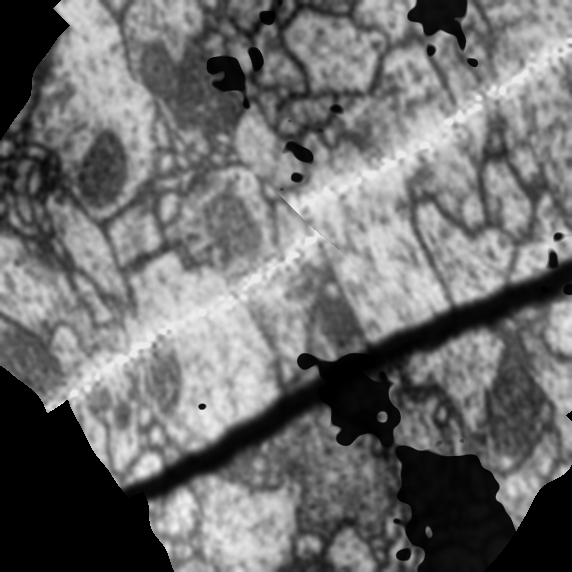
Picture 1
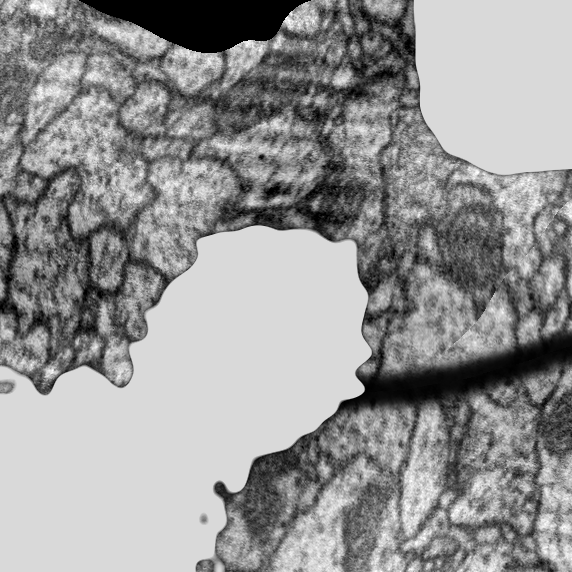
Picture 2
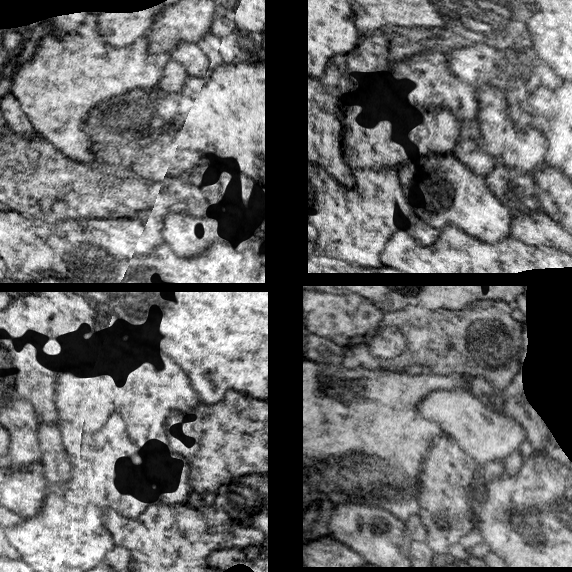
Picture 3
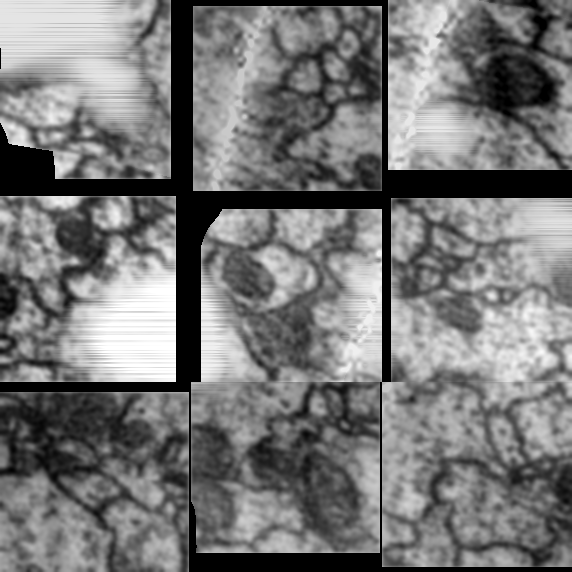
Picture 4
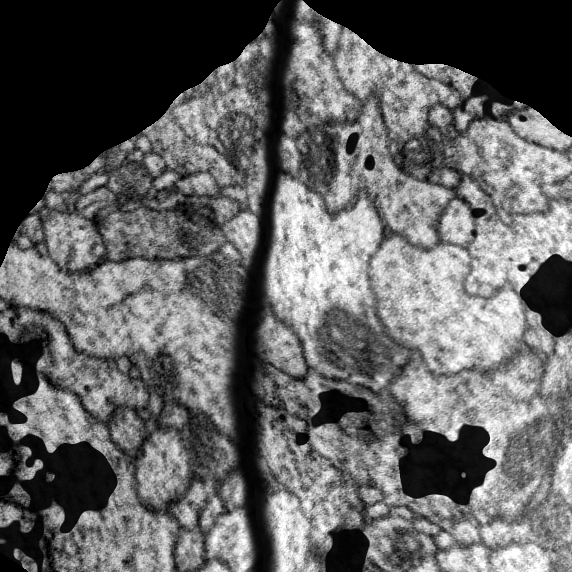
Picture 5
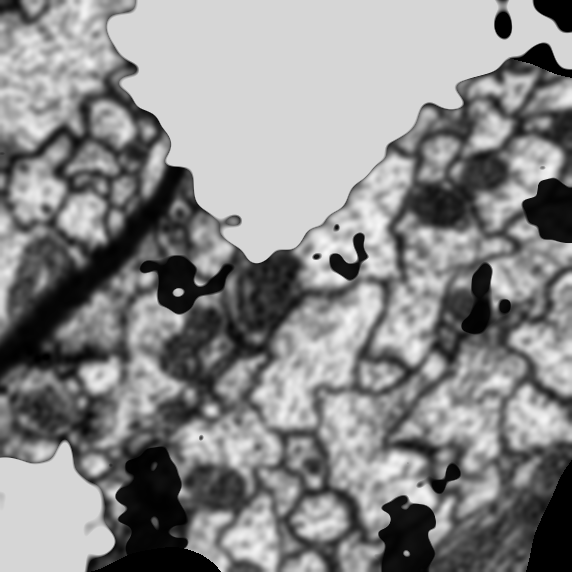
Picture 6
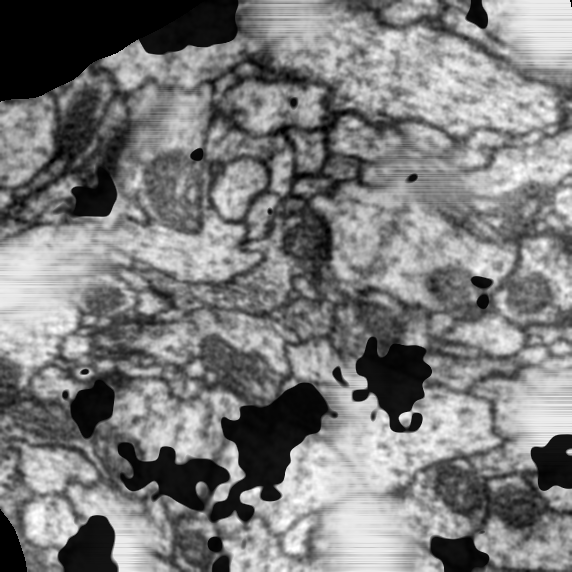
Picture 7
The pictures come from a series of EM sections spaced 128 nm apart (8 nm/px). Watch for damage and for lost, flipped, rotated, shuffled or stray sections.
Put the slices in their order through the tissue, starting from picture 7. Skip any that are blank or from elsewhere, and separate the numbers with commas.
7, 6, 5, 4, 3, 2, 1

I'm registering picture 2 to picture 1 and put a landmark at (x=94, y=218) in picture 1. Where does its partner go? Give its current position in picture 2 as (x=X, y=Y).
(x=413, y=446)

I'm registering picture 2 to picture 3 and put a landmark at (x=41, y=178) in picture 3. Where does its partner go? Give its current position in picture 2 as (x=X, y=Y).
(x=416, y=167)

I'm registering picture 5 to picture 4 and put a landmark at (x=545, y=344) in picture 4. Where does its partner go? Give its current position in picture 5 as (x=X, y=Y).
(x=111, y=301)

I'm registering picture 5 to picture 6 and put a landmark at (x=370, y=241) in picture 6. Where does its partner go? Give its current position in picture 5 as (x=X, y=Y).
(x=338, y=222)

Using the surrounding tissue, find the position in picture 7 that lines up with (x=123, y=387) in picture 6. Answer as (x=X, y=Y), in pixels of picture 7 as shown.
(x=160, y=323)

